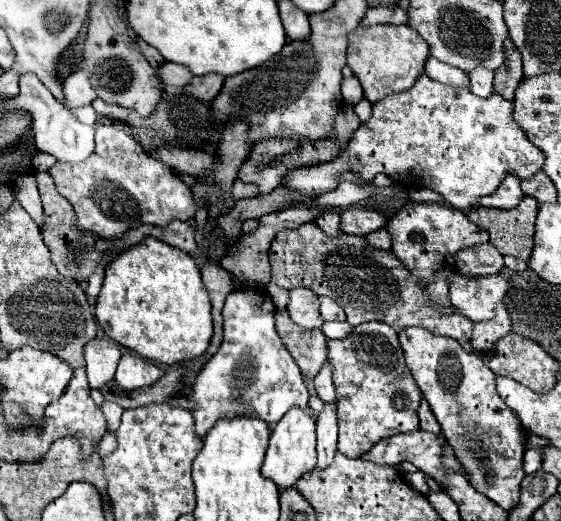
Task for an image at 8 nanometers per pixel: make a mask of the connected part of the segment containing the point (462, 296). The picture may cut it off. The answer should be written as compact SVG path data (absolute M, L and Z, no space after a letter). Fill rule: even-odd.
M454 274L450 278L450 300L462 316L472 322L482 322L494 316L496 304L502 302L506 288L506 280L496 274L480 278L464 278L462 274Z

